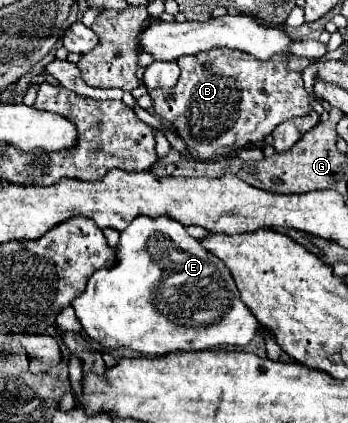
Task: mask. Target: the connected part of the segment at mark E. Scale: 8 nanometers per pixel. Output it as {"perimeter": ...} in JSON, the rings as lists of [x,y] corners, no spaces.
{"perimeter":[[[138,216],[138,220],[132,220],[132,224],[120,232],[120,244],[116,248],[116,262],[112,268],[100,268],[94,272],[94,276],[90,276],[86,290],[82,292],[82,296],[72,300],[72,308],[76,312],[76,318],[82,326],[82,330],[96,340],[98,344],[102,344],[108,350],[114,348],[130,348],[132,352],[136,352],[138,356],[166,356],[170,352],[188,352],[188,350],[220,350],[226,346],[246,346],[252,338],[254,332],[258,330],[258,320],[254,318],[254,314],[250,312],[250,308],[240,300],[240,292],[230,276],[230,270],[226,268],[226,264],[222,260],[218,260],[214,254],[210,254],[200,240],[192,238],[186,228],[182,224],[178,224],[176,220],[168,218],[168,216],[158,216],[158,218],[148,218],[148,216]]]}

